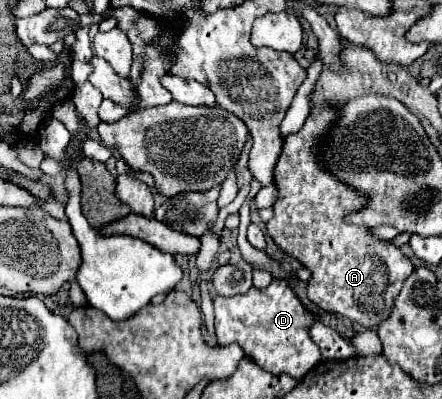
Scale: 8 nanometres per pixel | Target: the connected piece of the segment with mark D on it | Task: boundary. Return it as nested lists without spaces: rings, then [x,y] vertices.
[[[272,280],[264,290],[256,286],[246,294],[214,298],[218,346],[238,344],[248,358],[272,374],[290,374],[302,380],[320,362],[320,348],[310,338],[310,328],[320,322],[320,314],[308,310],[288,280]]]

